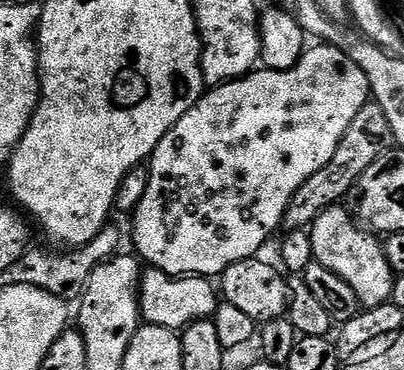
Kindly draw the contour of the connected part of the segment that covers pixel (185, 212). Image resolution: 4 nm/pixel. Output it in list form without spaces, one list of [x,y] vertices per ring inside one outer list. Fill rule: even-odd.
[[[315,43],[312,46],[312,49],[310,46],[300,55],[299,62],[293,67],[288,69],[259,67],[246,73],[243,77],[236,77],[233,81],[225,81],[208,88],[211,90],[192,109],[188,108],[184,111],[181,119],[177,119],[175,126],[157,143],[145,169],[147,186],[133,210],[135,222],[131,225],[131,233],[135,236],[136,250],[134,249],[134,252],[150,268],[160,269],[163,273],[170,273],[173,277],[197,276],[211,279],[216,275],[221,275],[233,263],[254,258],[258,254],[255,252],[266,243],[267,236],[275,228],[280,228],[283,213],[293,194],[306,183],[314,172],[329,163],[346,128],[349,127],[349,123],[353,121],[353,117],[357,115],[363,105],[368,103],[369,90],[365,71],[361,71],[361,67],[357,67],[357,63],[353,63],[353,59],[349,59],[349,55],[345,55],[335,45]]]

